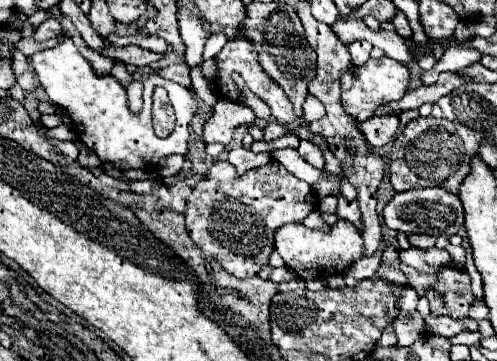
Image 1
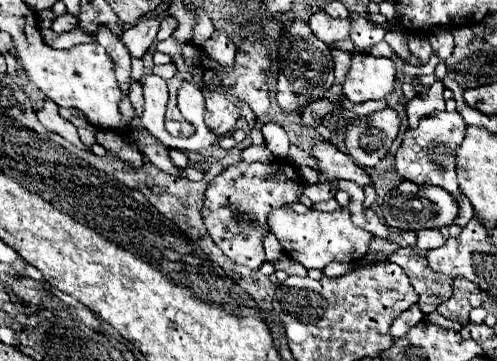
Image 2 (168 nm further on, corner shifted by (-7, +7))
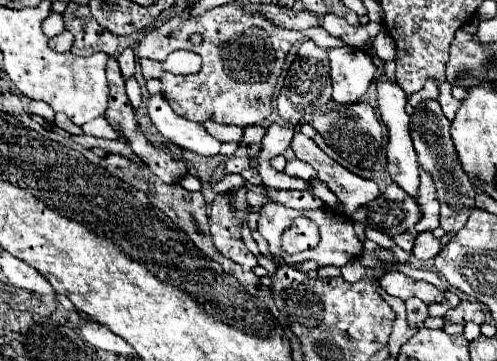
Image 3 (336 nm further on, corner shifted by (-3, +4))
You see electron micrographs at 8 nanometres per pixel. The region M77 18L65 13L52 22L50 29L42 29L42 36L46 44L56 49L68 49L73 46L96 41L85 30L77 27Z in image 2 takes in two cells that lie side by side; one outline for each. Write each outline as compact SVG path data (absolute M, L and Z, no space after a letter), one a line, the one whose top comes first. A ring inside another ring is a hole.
M65 13L58 16L57 19L52 22L50 30L53 30L53 32L57 34L69 32L70 30L73 30L73 28L77 27L77 23L78 21L76 16Z
M79 27L61 34L57 34L50 29L42 29L42 36L46 44L56 49L68 49L82 43L96 41L96 37L87 34L85 30Z

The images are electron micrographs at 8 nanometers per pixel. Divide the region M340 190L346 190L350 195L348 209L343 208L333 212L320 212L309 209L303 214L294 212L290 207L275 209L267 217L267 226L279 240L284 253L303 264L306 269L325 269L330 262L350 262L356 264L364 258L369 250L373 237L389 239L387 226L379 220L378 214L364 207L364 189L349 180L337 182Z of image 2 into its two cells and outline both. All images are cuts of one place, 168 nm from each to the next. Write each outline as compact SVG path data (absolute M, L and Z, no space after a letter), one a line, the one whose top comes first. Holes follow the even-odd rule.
M341 180L337 182L337 187L340 190L346 190L350 195L349 213L351 213L352 222L354 222L363 231L371 233L374 237L389 239L389 230L387 226L379 220L378 214L371 209L364 207L364 189L359 188L359 185L349 180Z
M290 207L275 209L267 217L267 226L279 240L284 253L303 264L306 269L325 269L330 262L350 262L356 264L364 258L374 237L352 222L351 213L346 208L333 212L309 209L303 214Z

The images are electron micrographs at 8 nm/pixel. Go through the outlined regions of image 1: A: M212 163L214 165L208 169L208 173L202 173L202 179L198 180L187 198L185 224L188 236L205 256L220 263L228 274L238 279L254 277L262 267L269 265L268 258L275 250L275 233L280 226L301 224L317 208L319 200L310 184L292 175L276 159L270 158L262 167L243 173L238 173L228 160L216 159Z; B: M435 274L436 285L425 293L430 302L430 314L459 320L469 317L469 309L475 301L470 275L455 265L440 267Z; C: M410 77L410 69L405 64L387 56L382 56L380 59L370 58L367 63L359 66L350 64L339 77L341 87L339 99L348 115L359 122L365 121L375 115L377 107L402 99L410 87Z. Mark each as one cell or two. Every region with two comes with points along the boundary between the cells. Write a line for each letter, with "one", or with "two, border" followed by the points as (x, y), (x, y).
A: one
B: one
C: one

